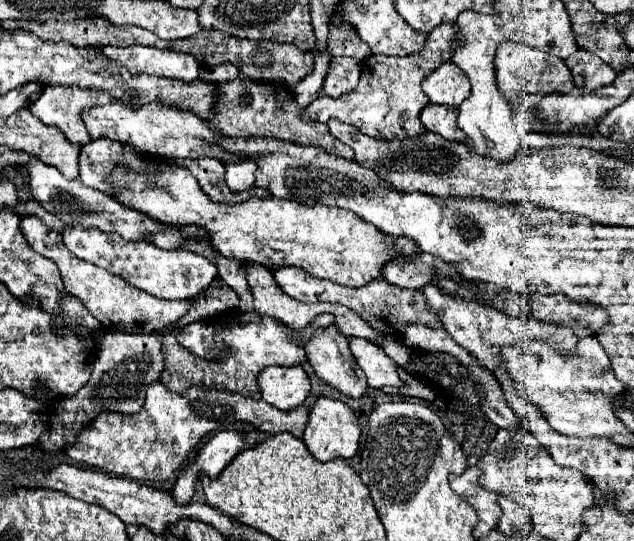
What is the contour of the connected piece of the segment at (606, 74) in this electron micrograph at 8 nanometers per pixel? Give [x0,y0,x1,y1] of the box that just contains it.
[566,49,616,91]

